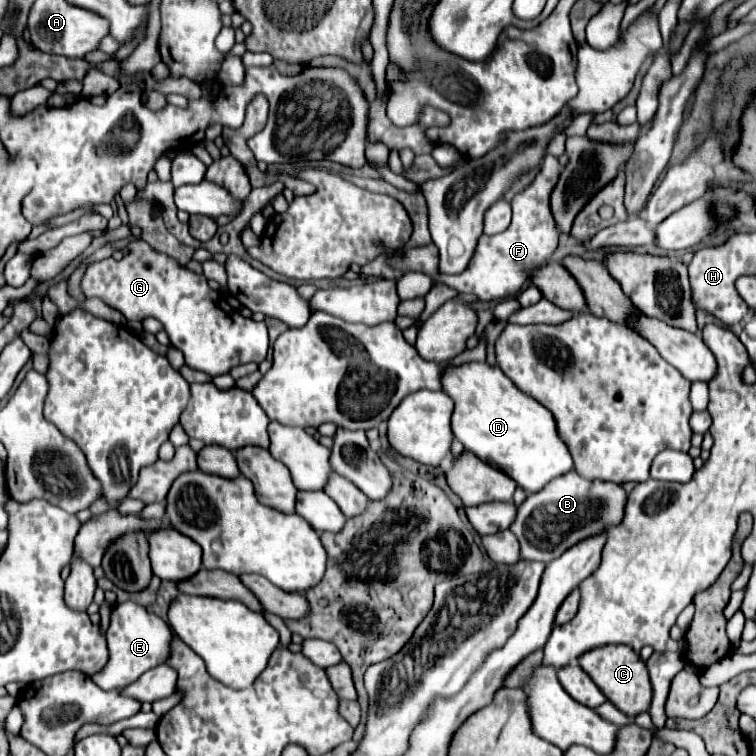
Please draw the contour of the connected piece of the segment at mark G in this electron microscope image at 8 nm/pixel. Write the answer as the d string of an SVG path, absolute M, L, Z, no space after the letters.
M143 239L133 241L129 253L121 261L109 257L89 265L81 279L81 291L87 299L99 297L107 305L119 309L127 321L155 317L163 323L171 345L185 355L185 363L211 377L229 373L241 363L261 363L269 349L265 323L245 319L221 297L221 293L207 285L203 275L195 275L189 269L179 267L171 257L155 253Z

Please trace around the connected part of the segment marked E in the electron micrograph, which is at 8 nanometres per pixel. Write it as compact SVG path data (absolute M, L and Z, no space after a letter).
M133 601L115 605L111 611L111 625L107 629L109 661L99 673L91 677L93 683L101 689L115 689L115 687L131 685L145 671L149 671L155 665L161 665L163 661L171 657L171 641L173 641L173 633L161 617L147 613L145 607Z

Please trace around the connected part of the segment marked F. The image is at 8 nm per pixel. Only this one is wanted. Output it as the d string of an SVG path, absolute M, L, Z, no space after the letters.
M547 155L543 169L535 175L535 179L513 197L511 225L503 233L491 237L483 235L475 249L475 257L467 267L467 273L461 273L459 277L441 277L443 283L461 293L473 293L481 301L495 301L495 299L505 299L509 295L517 295L527 277L537 267L547 263L557 249L559 233L555 229L555 221L547 205L551 185L555 185L557 177L559 177L559 163L553 155Z

